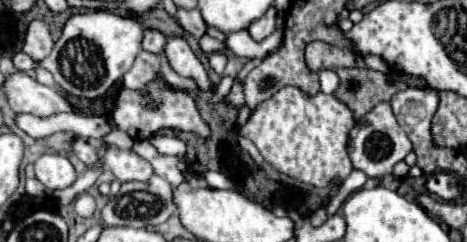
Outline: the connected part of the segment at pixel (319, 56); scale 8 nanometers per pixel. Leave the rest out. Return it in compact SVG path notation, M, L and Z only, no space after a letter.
M313 41L305 49L305 61L311 71L321 69L339 69L339 67L355 67L357 57L349 49L341 49L323 41Z

